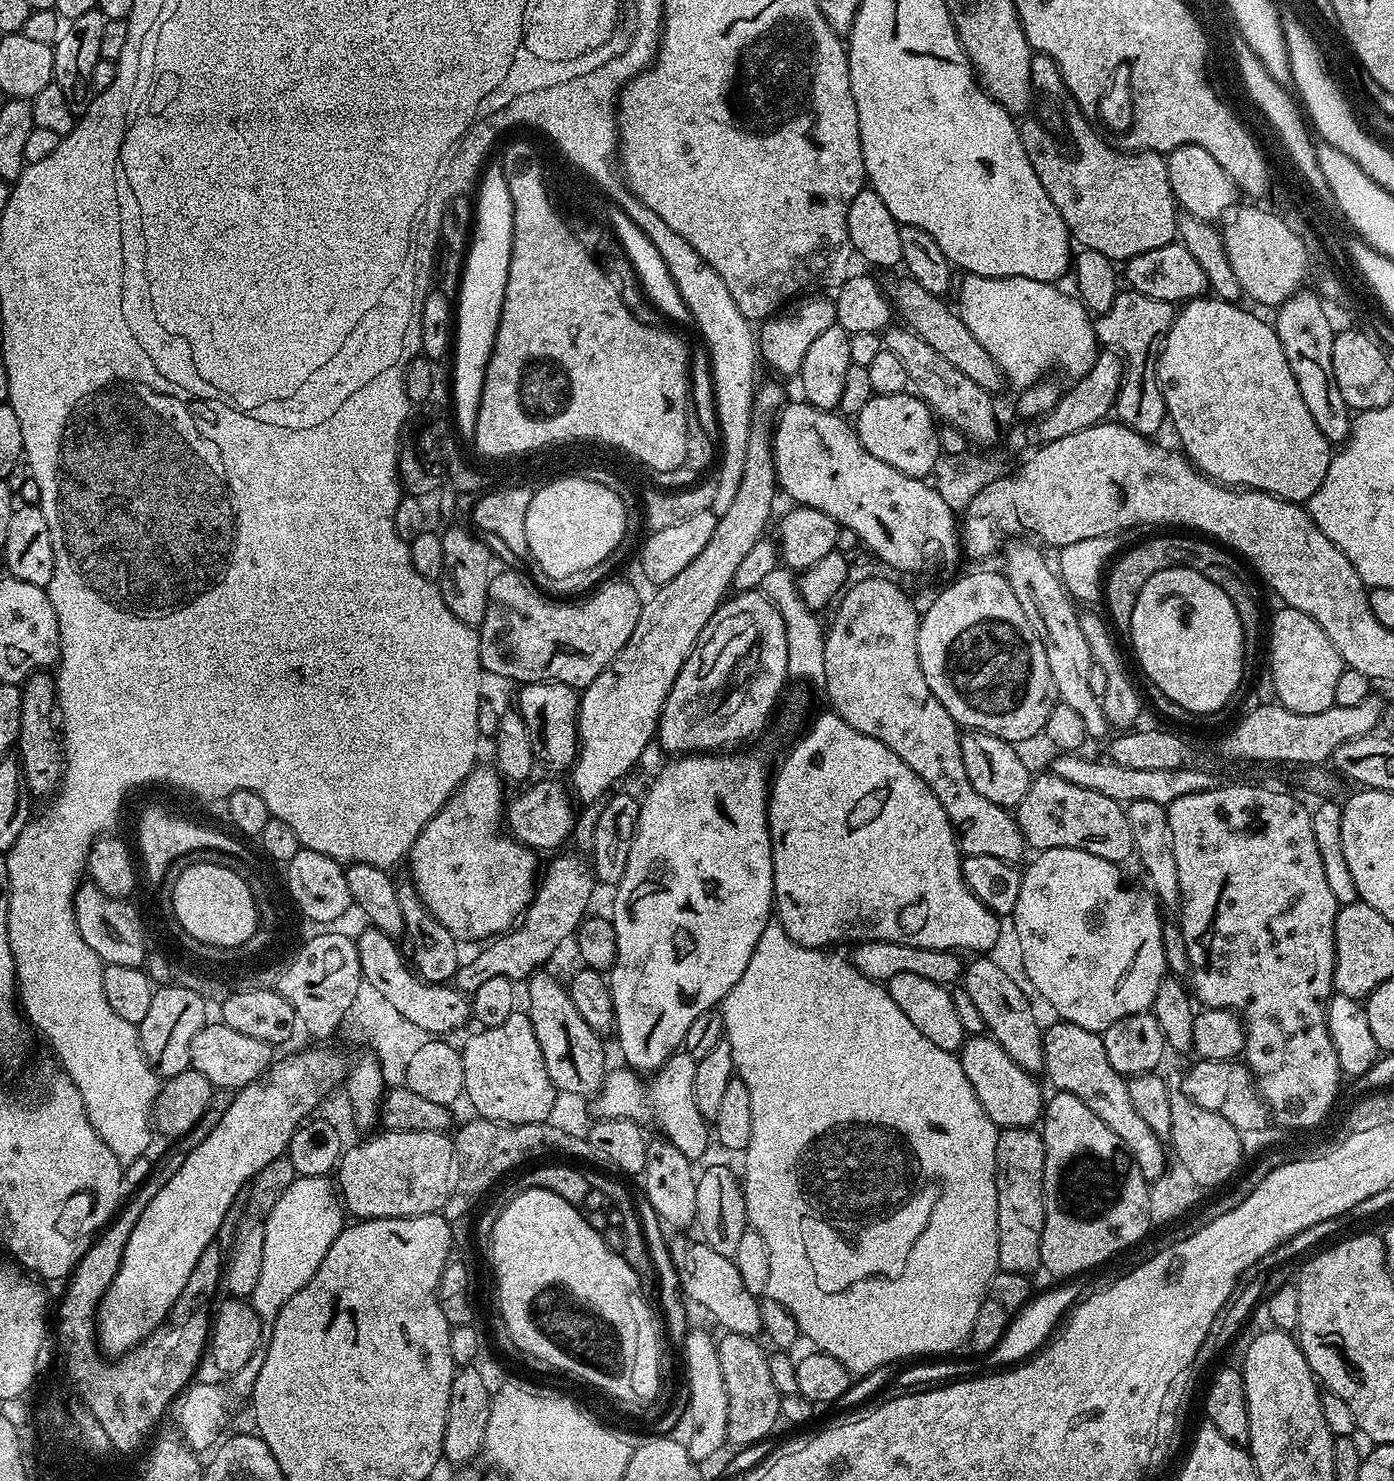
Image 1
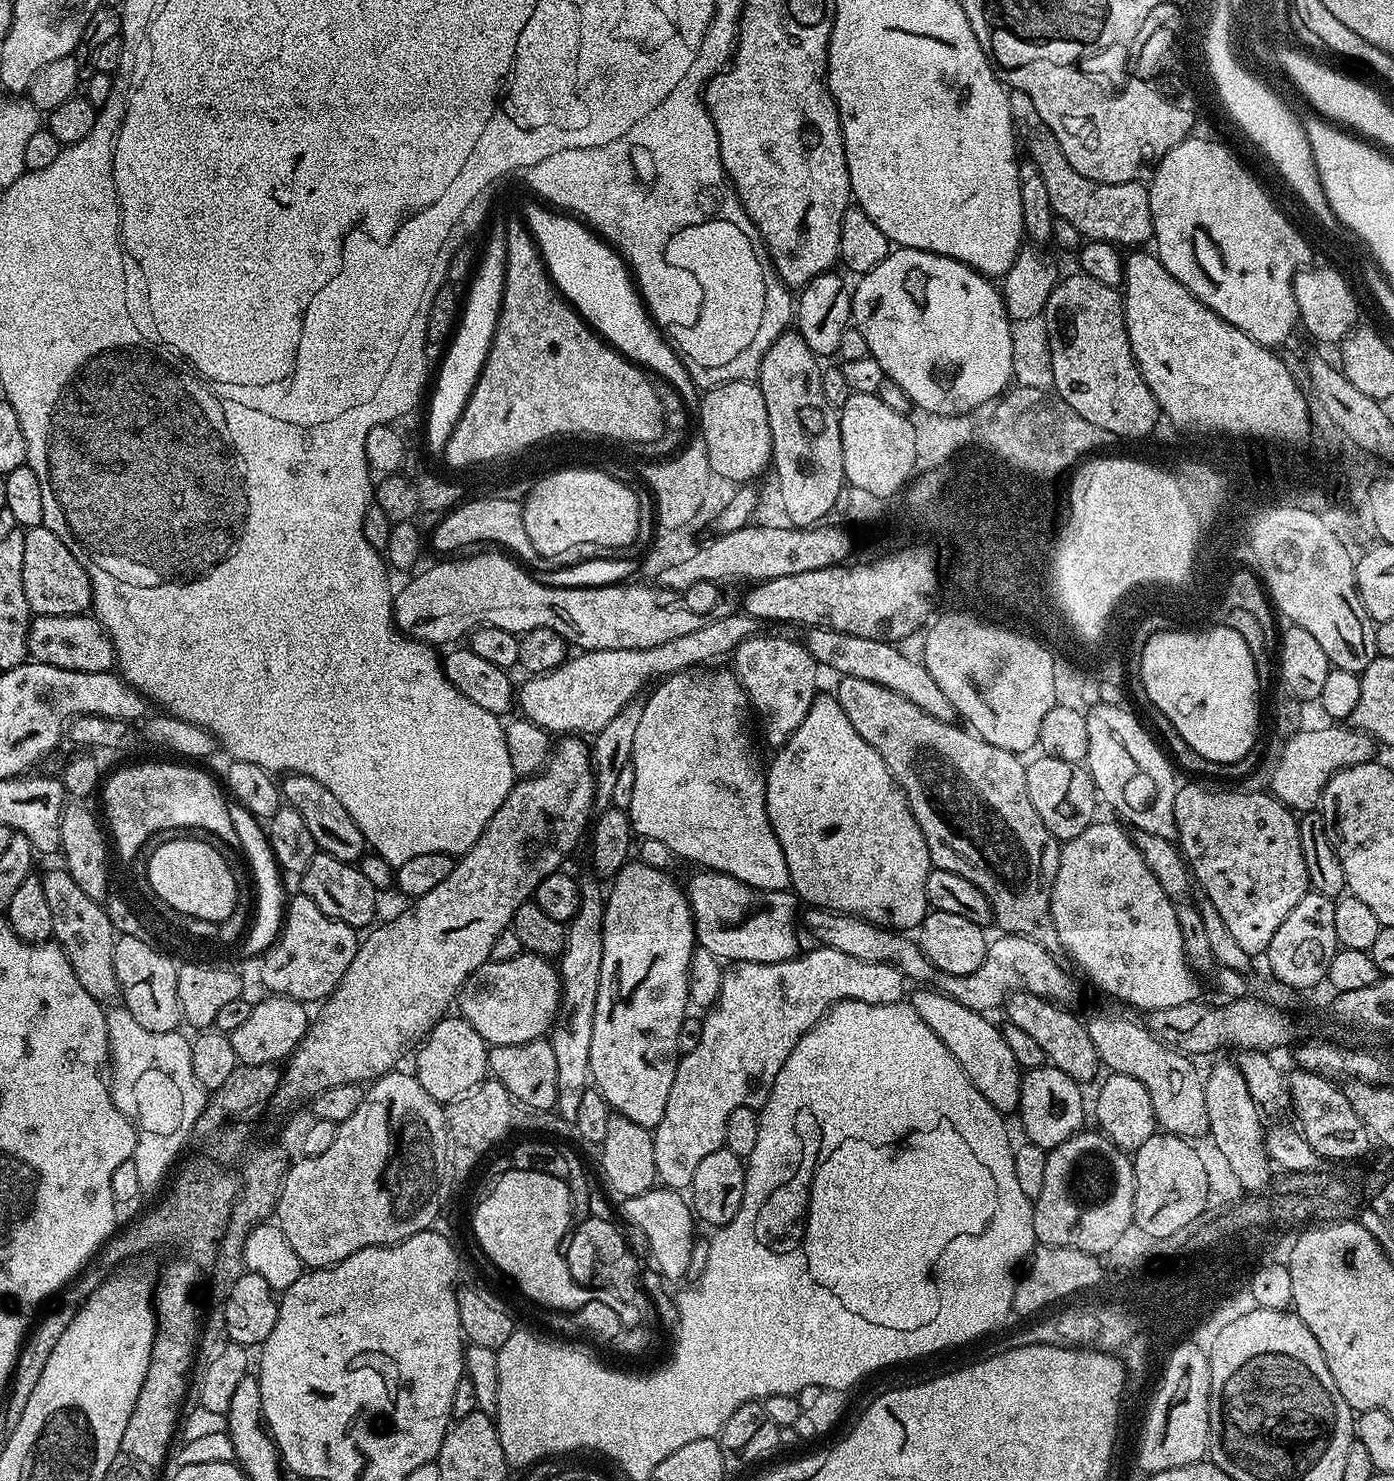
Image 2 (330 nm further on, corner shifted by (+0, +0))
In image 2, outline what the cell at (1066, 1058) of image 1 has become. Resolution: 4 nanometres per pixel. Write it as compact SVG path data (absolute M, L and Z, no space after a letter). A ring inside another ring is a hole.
M1013 992L1006 1001L1007 1008L1007 1023L1018 1026L1024 1033L1030 1034L1030 1038L1035 1038L1038 1046L1042 1046L1047 1063L1081 1082L1094 1079L1096 1071L1101 1071L1102 1065L1094 1050L1094 1042L1090 1042L1088 1025L1072 1013L1075 1011L1059 1004L1051 1004L1046 998L1038 998L1038 994L1029 992Z

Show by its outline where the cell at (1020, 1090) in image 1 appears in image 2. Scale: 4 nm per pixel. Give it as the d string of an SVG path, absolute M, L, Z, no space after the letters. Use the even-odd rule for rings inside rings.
M1050 1063L1040 1068L1027 1069L1020 1078L1020 1107L1018 1117L1024 1127L1027 1143L1051 1150L1062 1146L1074 1133L1081 1131L1084 1124L1084 1092L1081 1081L1070 1078Z

